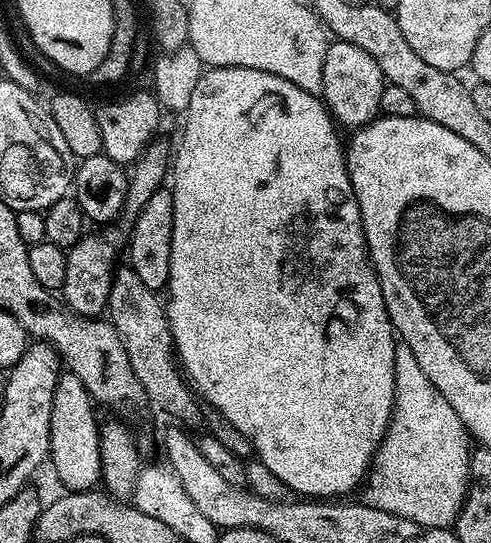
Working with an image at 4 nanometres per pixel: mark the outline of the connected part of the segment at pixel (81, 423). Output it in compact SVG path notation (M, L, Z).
M69 372L60 373L57 388L53 392L53 416L51 417L51 452L49 466L55 469L64 491L89 490L100 485L101 442L100 419L95 419L96 403L91 393Z

